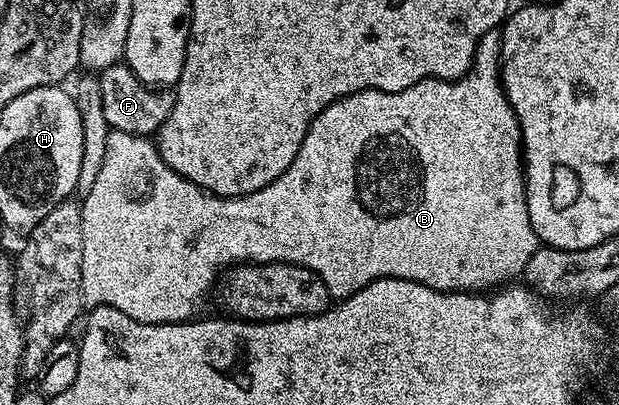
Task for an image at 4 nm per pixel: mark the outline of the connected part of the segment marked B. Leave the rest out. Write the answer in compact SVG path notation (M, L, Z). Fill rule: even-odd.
M498 30L485 33L475 50L470 71L461 79L426 79L397 93L358 91L330 103L312 123L303 142L303 149L297 153L299 163L289 165L289 169L285 169L285 173L281 173L277 181L265 185L265 189L247 195L255 201L255 217L259 217L259 247L251 243L251 215L247 215L247 207L243 207L243 203L238 203L236 199L224 199L221 195L209 195L201 188L195 191L195 303L205 303L208 298L207 290L216 286L215 278L224 274L223 267L231 269L236 264L242 265L248 261L267 263L267 251L275 252L275 243L291 243L293 251L323 251L323 272L319 275L331 275L331 283L327 288L335 301L348 299L353 293L378 279L404 279L417 281L438 291L472 293L483 293L496 285L507 285L518 280L526 269L527 262L540 247L541 240L533 229L533 221L529 221L527 181L523 165L523 133L519 128L519 118L515 116L515 110L511 108L507 95L503 92L500 42Z

